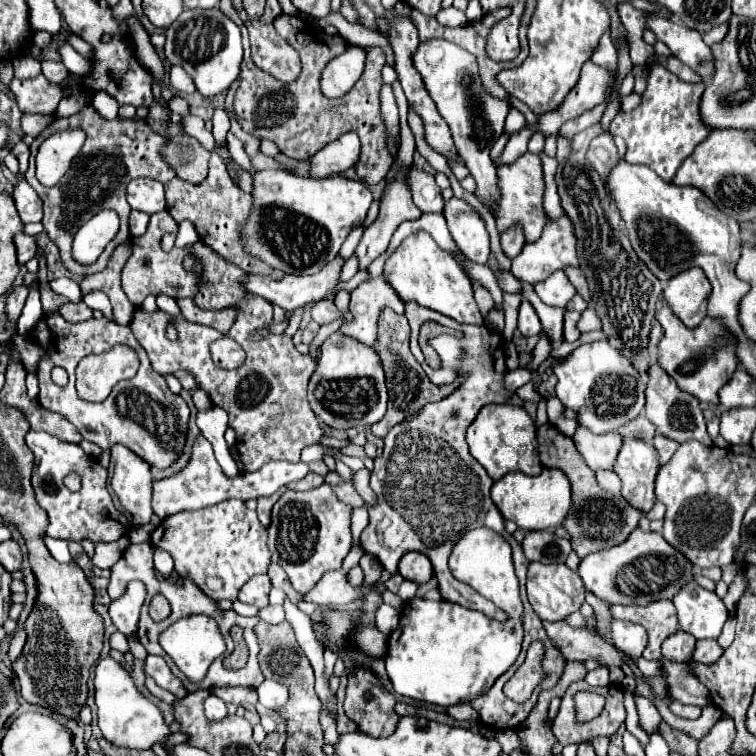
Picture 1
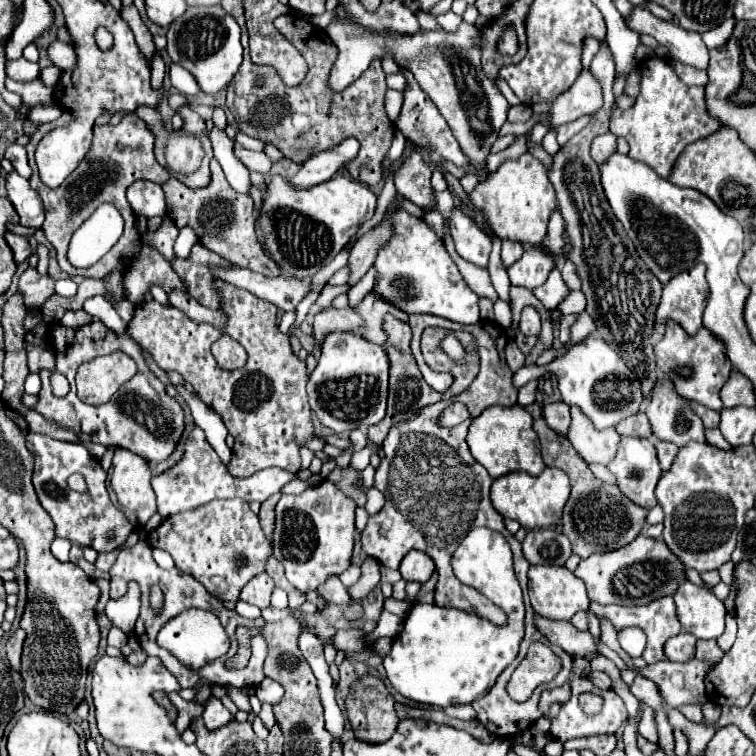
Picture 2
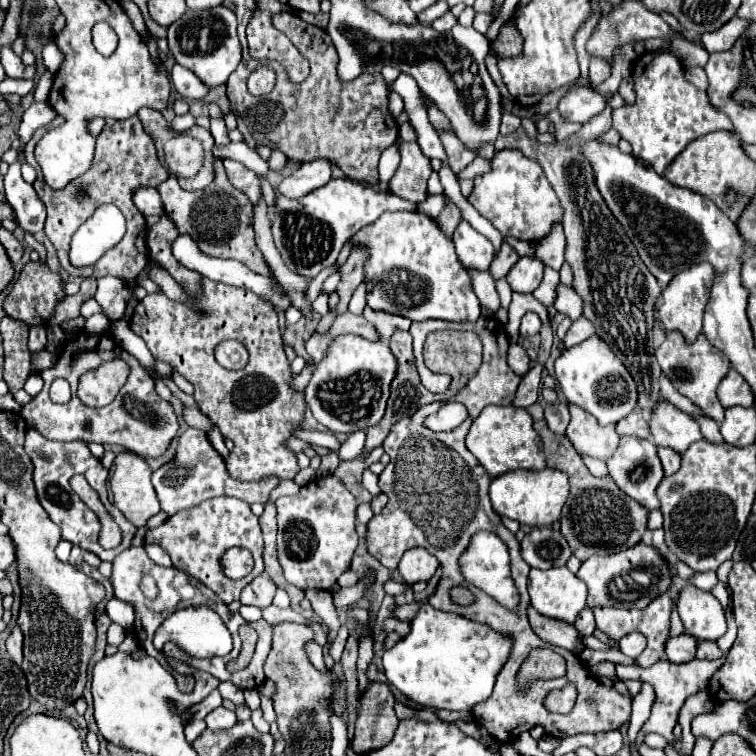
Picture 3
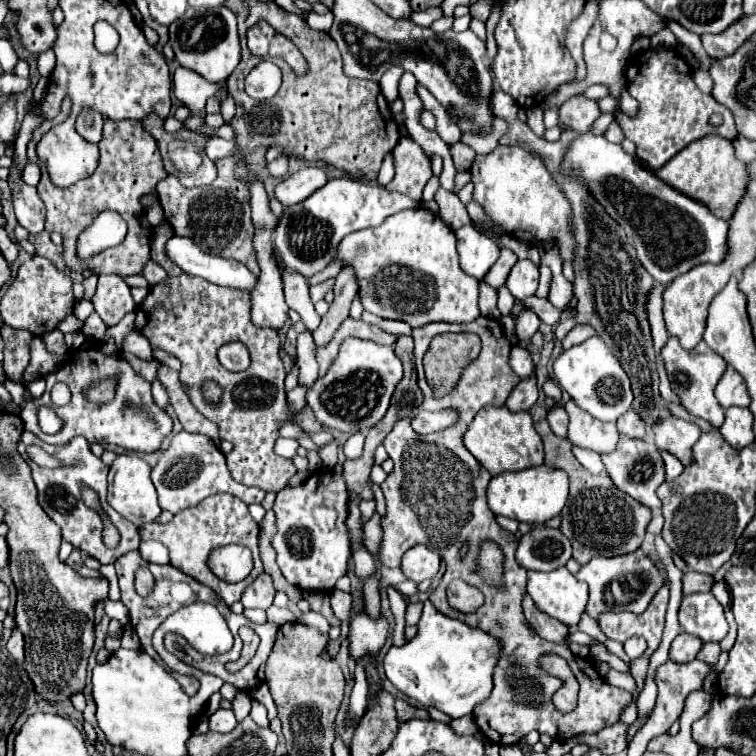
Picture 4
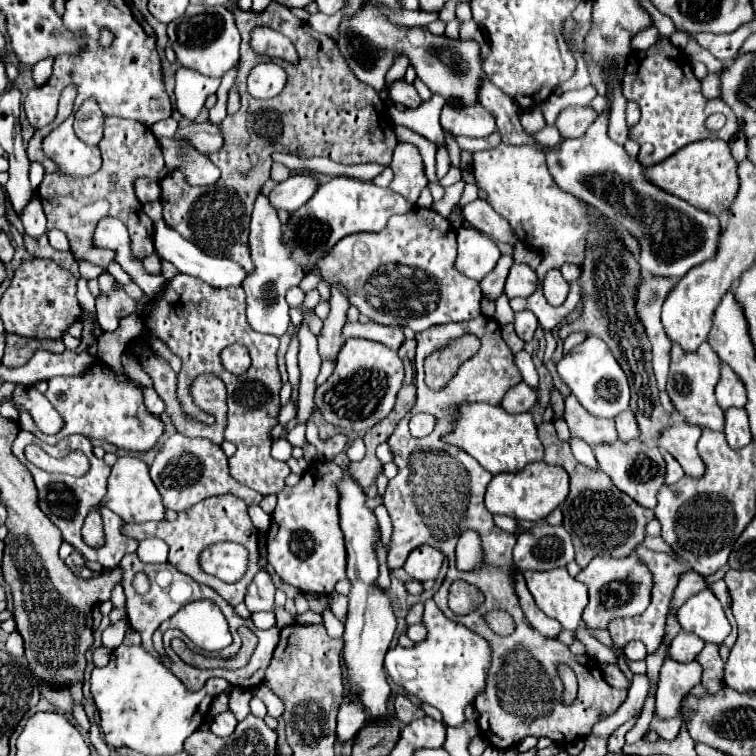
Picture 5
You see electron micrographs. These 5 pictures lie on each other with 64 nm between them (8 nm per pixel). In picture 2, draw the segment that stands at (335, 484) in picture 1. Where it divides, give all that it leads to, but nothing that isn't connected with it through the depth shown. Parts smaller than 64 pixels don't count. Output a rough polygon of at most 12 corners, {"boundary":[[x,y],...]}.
{"boundary":[[334,468],[326,480],[334,482],[358,506],[366,498],[358,490],[354,468]]}

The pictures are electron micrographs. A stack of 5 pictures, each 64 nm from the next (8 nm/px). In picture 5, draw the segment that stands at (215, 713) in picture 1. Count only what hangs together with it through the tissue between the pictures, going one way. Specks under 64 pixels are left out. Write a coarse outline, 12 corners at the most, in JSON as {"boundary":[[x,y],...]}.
{"boundary":[[230,710],[220,712],[212,720],[210,730],[222,738],[236,728],[236,718]]}

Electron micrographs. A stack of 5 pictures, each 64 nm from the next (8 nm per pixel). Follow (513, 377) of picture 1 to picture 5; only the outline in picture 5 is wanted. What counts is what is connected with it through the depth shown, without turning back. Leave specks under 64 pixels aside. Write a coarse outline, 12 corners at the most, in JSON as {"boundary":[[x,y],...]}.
{"boundary":[[598,336],[556,364],[598,418],[628,408],[628,378]]}

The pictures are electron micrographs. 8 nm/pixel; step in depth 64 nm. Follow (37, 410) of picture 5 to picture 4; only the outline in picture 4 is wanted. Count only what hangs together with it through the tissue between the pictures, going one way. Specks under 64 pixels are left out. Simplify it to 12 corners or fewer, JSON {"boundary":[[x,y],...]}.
{"boundary":[[48,406],[40,408],[40,426],[54,434],[60,430],[60,420]]}

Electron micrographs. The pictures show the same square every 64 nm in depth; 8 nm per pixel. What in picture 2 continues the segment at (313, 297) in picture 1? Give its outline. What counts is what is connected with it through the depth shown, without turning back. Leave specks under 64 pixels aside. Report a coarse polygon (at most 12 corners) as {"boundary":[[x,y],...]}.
{"boundary":[[214,268],[214,276],[280,310],[296,310],[310,280],[268,278],[246,268]]}

